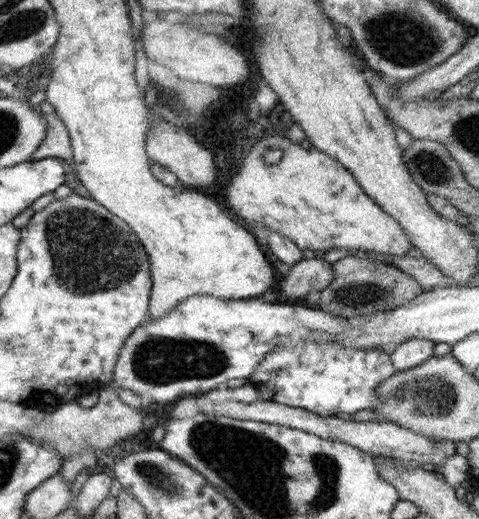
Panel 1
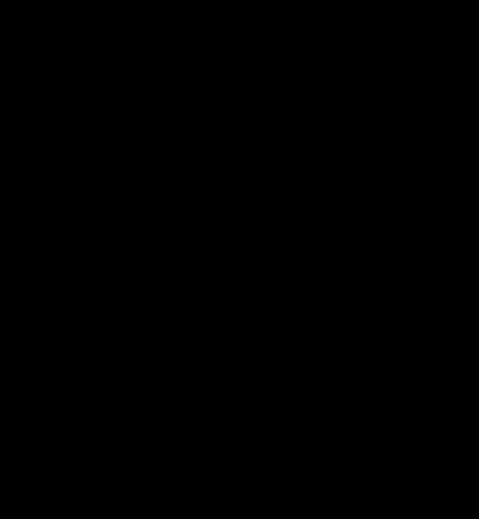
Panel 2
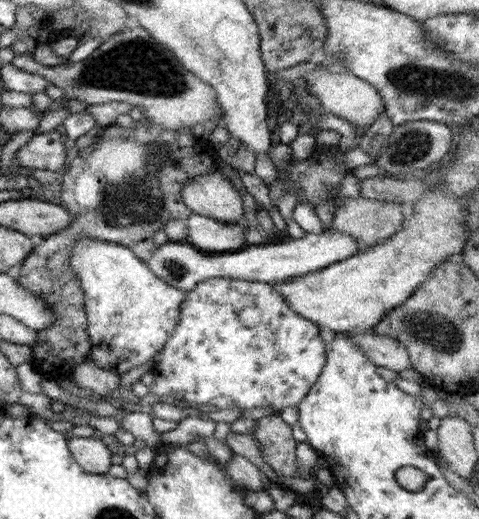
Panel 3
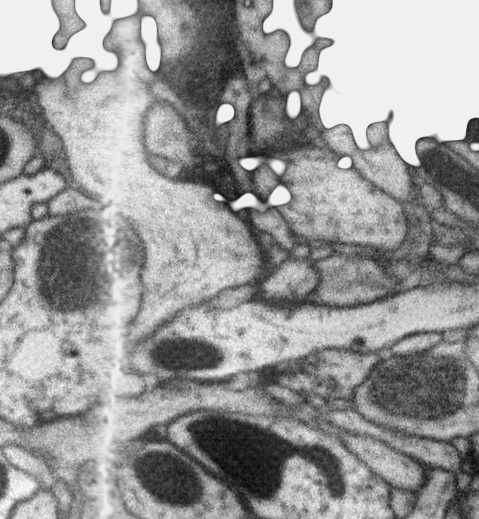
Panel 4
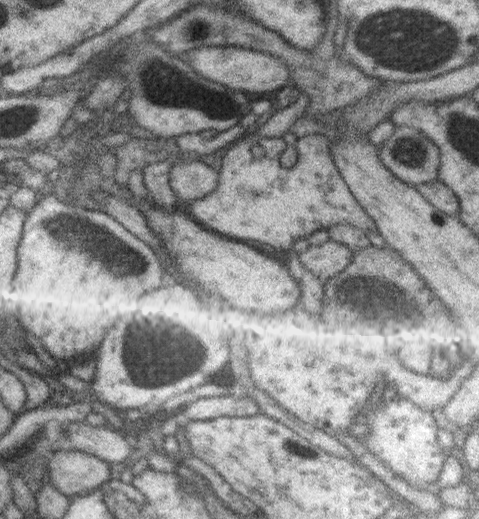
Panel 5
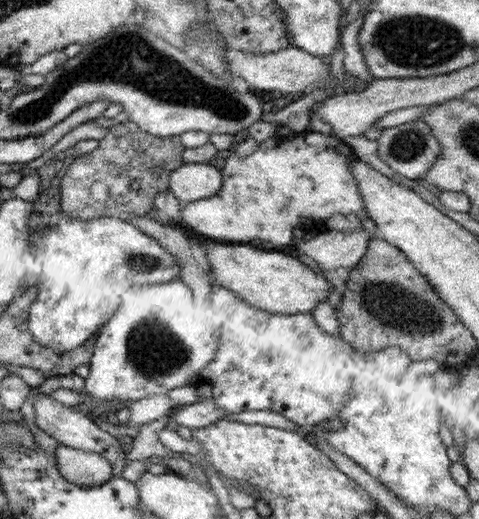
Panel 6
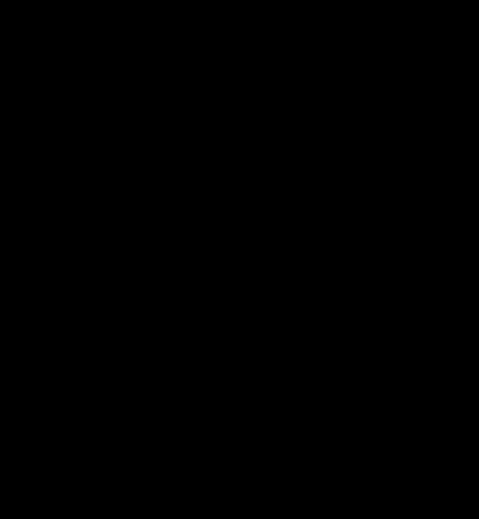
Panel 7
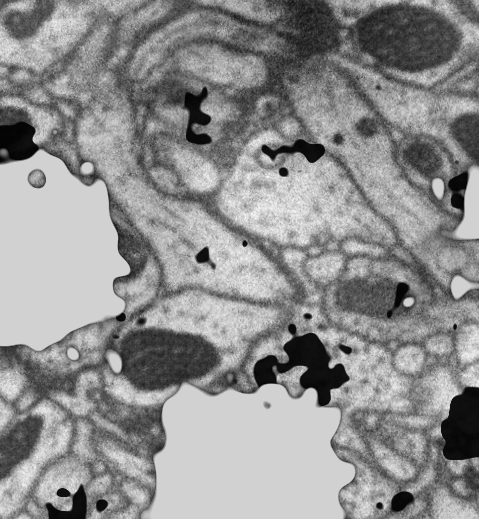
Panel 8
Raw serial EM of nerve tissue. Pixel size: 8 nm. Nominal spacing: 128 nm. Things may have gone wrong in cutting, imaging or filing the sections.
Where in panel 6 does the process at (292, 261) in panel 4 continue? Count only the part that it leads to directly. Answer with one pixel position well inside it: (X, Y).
(333, 250)

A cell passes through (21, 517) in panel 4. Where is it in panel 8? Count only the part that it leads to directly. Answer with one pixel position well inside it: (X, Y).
(65, 479)

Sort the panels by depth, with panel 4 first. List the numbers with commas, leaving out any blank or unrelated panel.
4, 1, 8, 5, 6, 3

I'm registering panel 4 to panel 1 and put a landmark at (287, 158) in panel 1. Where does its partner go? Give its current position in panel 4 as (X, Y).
(287, 151)

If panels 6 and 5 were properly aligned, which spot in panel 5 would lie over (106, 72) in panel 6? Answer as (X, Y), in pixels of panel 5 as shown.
(105, 74)

